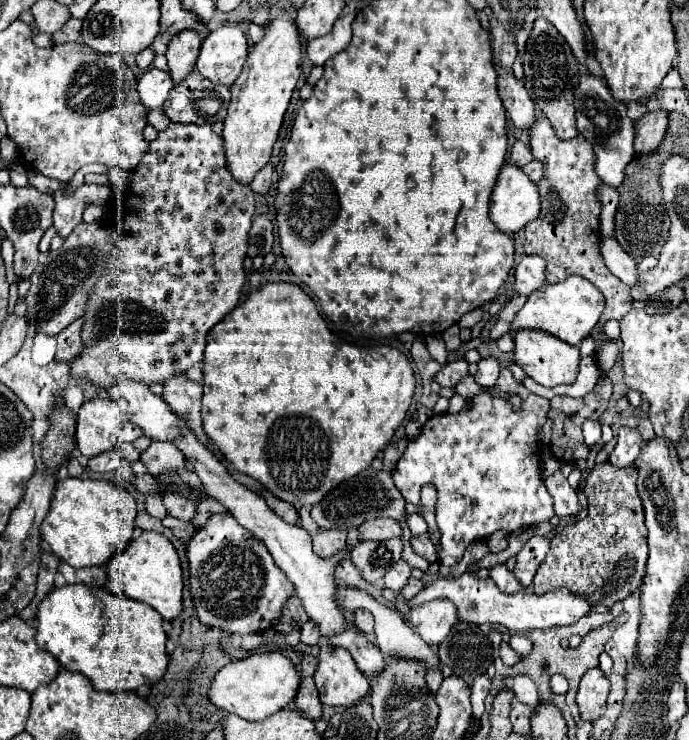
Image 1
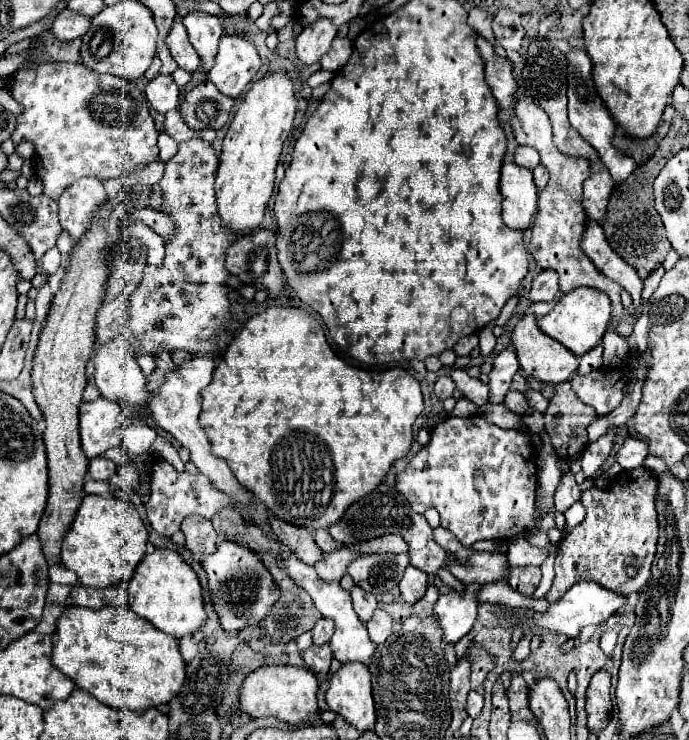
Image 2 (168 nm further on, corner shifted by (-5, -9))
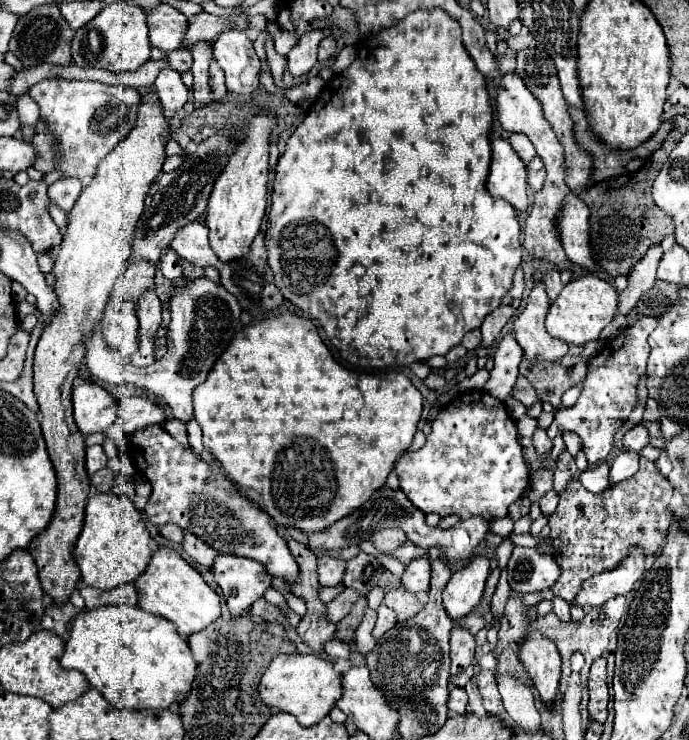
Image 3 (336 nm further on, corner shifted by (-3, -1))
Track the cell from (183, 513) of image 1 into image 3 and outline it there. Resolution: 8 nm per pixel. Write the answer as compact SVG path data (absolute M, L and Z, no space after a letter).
M184 531L182 547L184 547L184 551L188 553L188 557L192 561L196 561L196 563L200 563L204 567L210 567L212 561L214 561L214 557L216 557L214 549L210 545L206 545L198 535L194 535L190 531Z

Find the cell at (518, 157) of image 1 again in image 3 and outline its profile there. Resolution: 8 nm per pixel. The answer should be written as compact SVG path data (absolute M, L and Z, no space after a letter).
M510 135L510 145L514 147L514 151L518 153L518 157L524 161L524 163L530 163L534 157L536 157L536 149L534 145L530 143L530 139L526 135Z

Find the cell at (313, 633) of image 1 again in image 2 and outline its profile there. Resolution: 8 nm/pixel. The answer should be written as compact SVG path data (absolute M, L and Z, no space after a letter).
M320 619L314 627L312 627L312 639L314 639L314 645L324 645L324 643L328 643L330 641L330 637L332 637L332 633L334 633L334 625L332 625L332 621L328 621L328 619Z

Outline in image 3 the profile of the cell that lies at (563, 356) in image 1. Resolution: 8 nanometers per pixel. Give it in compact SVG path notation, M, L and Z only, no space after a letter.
M538 283L530 291L526 307L514 321L512 335L530 363L560 361L568 351L568 345L564 341L558 341L550 337L550 333L546 333L544 315L548 313L548 307L550 299L546 295L546 289L542 283Z

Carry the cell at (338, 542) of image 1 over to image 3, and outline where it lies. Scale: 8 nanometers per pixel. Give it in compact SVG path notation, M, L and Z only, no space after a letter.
M318 557L318 581L320 585L334 587L342 581L346 569L346 561L340 557Z

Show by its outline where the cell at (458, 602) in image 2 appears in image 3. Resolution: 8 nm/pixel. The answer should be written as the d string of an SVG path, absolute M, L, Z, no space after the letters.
M486 555L472 557L468 565L458 569L442 591L442 603L452 621L466 617L480 605L484 585L490 573L490 561Z

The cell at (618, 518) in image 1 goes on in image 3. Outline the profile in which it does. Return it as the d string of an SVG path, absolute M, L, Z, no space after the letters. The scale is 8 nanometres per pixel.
M640 459L640 469L634 477L608 487L604 493L590 493L578 479L572 479L568 489L560 493L556 511L548 517L554 561L560 567L558 581L550 587L556 597L568 603L578 593L584 579L616 569L632 547L644 549L644 555L654 555L672 521L670 511L672 485L648 459Z

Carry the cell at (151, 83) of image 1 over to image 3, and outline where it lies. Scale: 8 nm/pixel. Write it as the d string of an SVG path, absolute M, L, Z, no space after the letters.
M164 67L158 73L158 79L154 83L154 89L156 89L156 95L158 95L160 105L168 113L170 111L178 111L186 103L186 99L188 99L188 89L182 83L180 73L174 71L174 69L170 69L170 67Z

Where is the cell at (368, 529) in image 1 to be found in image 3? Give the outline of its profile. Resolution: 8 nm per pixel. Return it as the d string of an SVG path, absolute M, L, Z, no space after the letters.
M380 529L370 537L370 541L380 553L392 553L406 541L406 535L402 529Z

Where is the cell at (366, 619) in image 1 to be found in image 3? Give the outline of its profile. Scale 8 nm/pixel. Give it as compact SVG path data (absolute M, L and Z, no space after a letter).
M380 605L378 607L378 621L376 621L376 627L374 627L374 637L382 637L388 629L392 629L396 625L396 613L386 607L386 605Z

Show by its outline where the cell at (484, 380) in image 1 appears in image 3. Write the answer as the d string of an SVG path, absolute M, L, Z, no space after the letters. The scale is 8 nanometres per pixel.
M504 335L494 353L494 369L490 371L490 379L484 385L484 391L504 401L512 393L520 361L522 361L522 347L516 343L512 335Z

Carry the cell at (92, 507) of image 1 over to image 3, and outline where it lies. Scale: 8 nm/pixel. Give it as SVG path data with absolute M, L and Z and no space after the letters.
M98 493L88 497L84 527L72 555L86 585L98 589L114 589L118 585L132 583L146 569L152 557L148 543L150 533L146 531L144 519L132 501L116 493Z

